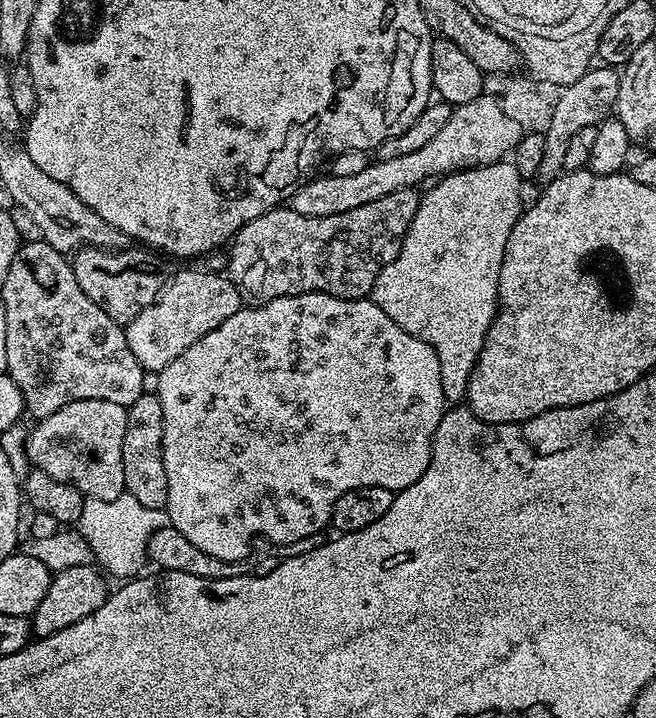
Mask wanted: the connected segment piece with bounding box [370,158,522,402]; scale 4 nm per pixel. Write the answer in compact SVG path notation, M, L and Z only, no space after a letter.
M505 158L492 164L481 164L479 168L451 173L437 179L432 186L428 193L425 191L421 195L418 210L404 236L402 250L398 250L398 258L378 274L370 298L386 318L435 350L440 360L445 401L460 402L467 397L470 374L496 317L498 274L502 270L502 254L506 250L510 230L522 211L522 181L511 159Z

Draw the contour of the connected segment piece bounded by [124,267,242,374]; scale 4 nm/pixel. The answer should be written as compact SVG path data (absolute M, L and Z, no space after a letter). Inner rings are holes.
M199 267L188 268L165 283L158 298L142 314L138 314L126 325L124 333L130 350L134 350L134 358L152 374L159 374L182 350L190 350L198 338L210 334L230 314L237 312L242 301L234 282L227 275L219 272L201 270Z

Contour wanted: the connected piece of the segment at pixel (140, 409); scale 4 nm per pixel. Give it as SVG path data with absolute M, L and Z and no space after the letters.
M145 390L127 409L126 438L122 438L122 466L124 467L124 491L138 498L142 506L167 509L168 487L164 465L164 423L162 402L155 391Z

